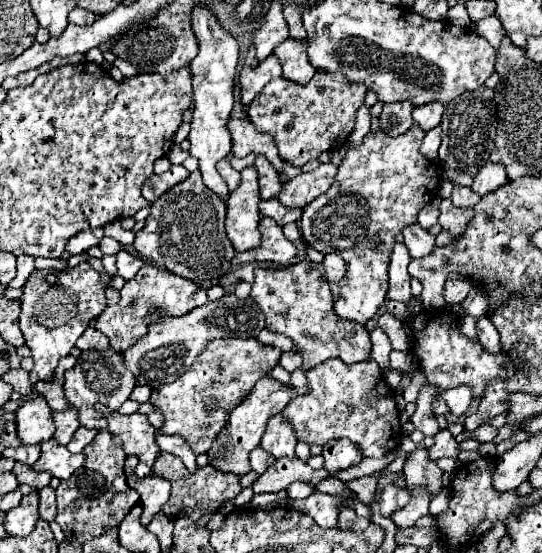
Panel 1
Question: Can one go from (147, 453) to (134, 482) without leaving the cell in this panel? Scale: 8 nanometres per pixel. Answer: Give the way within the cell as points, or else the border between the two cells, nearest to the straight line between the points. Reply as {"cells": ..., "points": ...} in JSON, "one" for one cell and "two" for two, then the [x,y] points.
{"cells":"two","points":[[127,457],[131,455],[138,457],[139,463],[137,463],[134,470],[138,478],[149,478],[154,475]]}

